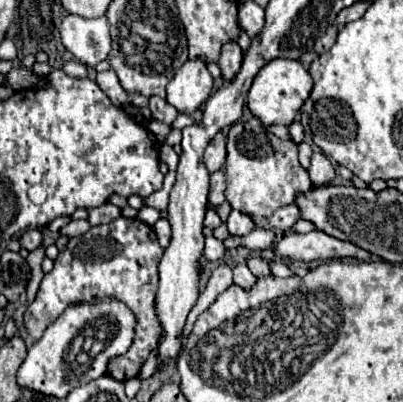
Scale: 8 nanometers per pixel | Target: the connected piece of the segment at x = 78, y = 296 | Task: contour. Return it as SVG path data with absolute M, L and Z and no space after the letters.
M118 218L112 224L102 224L90 228L78 238L70 238L64 252L54 260L52 272L44 274L36 300L28 306L24 314L26 328L34 340L42 336L46 326L54 322L66 306L76 302L94 302L102 296L114 296L130 306L136 316L136 338L130 350L116 360L110 360L108 374L116 380L136 378L142 364L148 360L150 352L158 344L160 324L154 312L154 296L158 288L158 262L162 258L162 246L156 240L154 230L130 218Z

